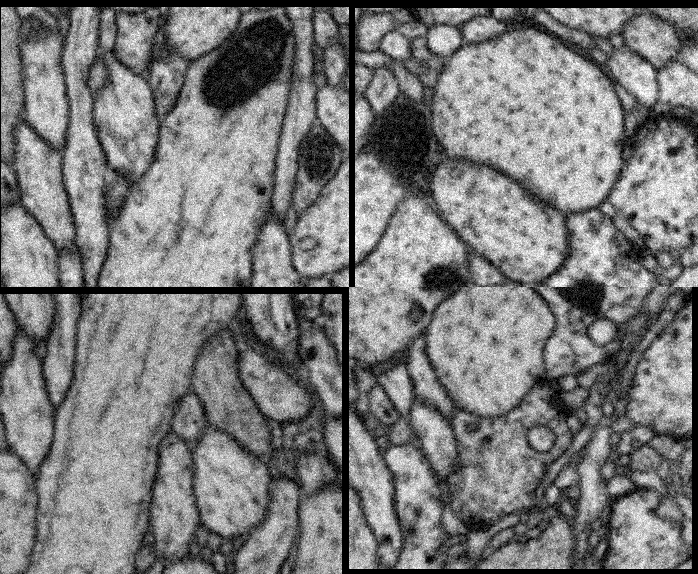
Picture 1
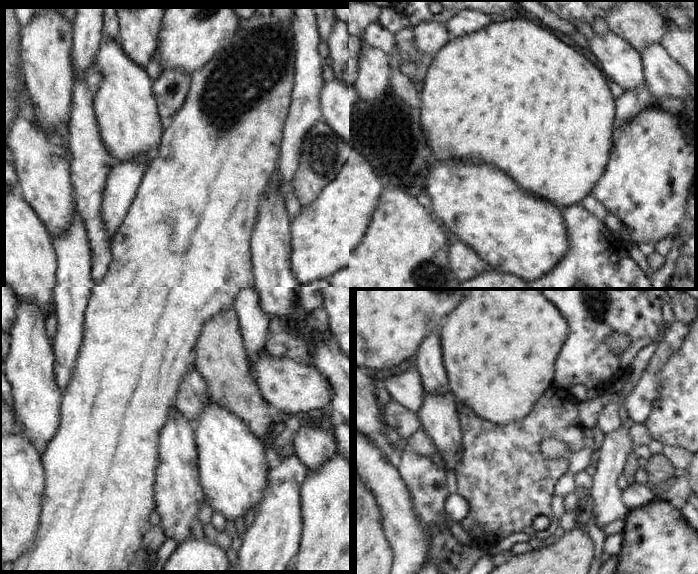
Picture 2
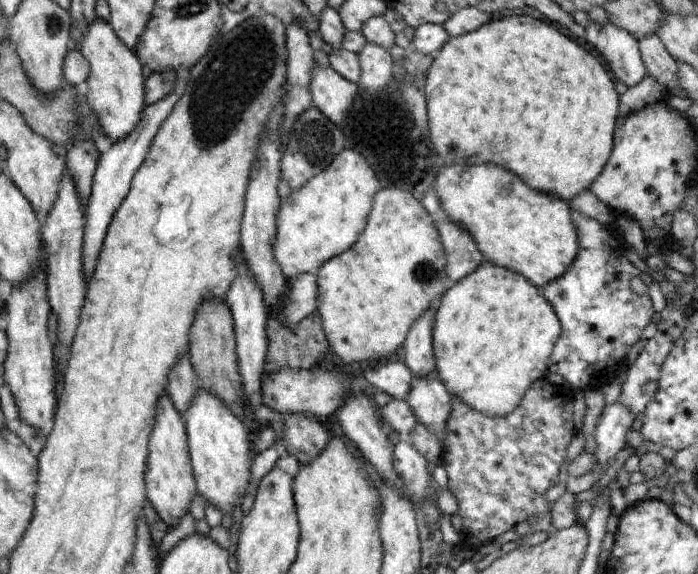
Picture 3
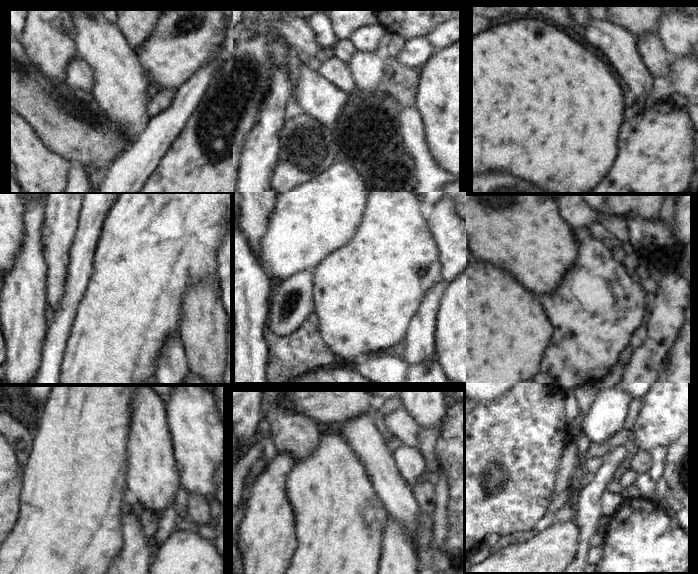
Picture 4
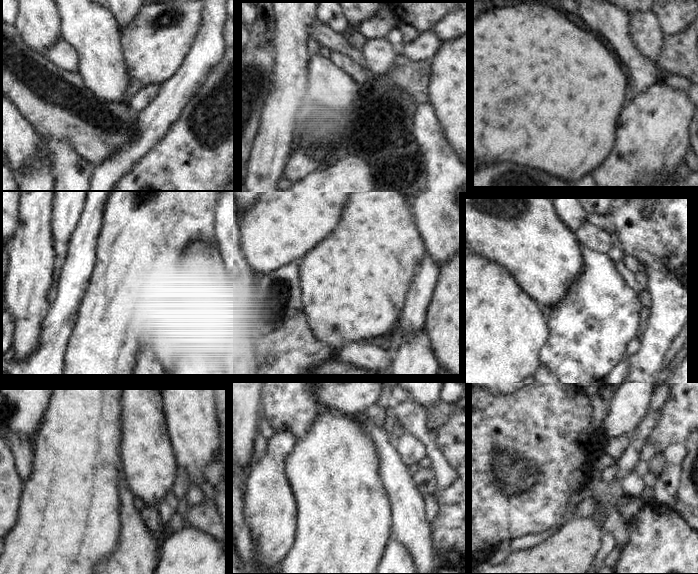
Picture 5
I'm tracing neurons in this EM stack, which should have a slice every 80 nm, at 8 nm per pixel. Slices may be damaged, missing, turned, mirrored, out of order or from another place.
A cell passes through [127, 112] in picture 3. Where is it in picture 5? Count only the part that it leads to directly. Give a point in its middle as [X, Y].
[92, 31]

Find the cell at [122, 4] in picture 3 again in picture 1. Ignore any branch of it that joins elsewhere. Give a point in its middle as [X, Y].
[135, 33]

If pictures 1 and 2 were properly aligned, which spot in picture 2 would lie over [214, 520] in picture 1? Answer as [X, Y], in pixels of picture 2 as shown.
[222, 510]

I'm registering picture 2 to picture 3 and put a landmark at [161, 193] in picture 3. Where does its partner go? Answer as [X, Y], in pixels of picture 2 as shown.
[167, 201]

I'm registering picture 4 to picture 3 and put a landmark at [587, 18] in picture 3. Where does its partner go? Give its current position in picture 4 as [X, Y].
[594, 25]

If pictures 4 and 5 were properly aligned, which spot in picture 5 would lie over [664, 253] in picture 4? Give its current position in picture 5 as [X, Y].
[662, 256]

